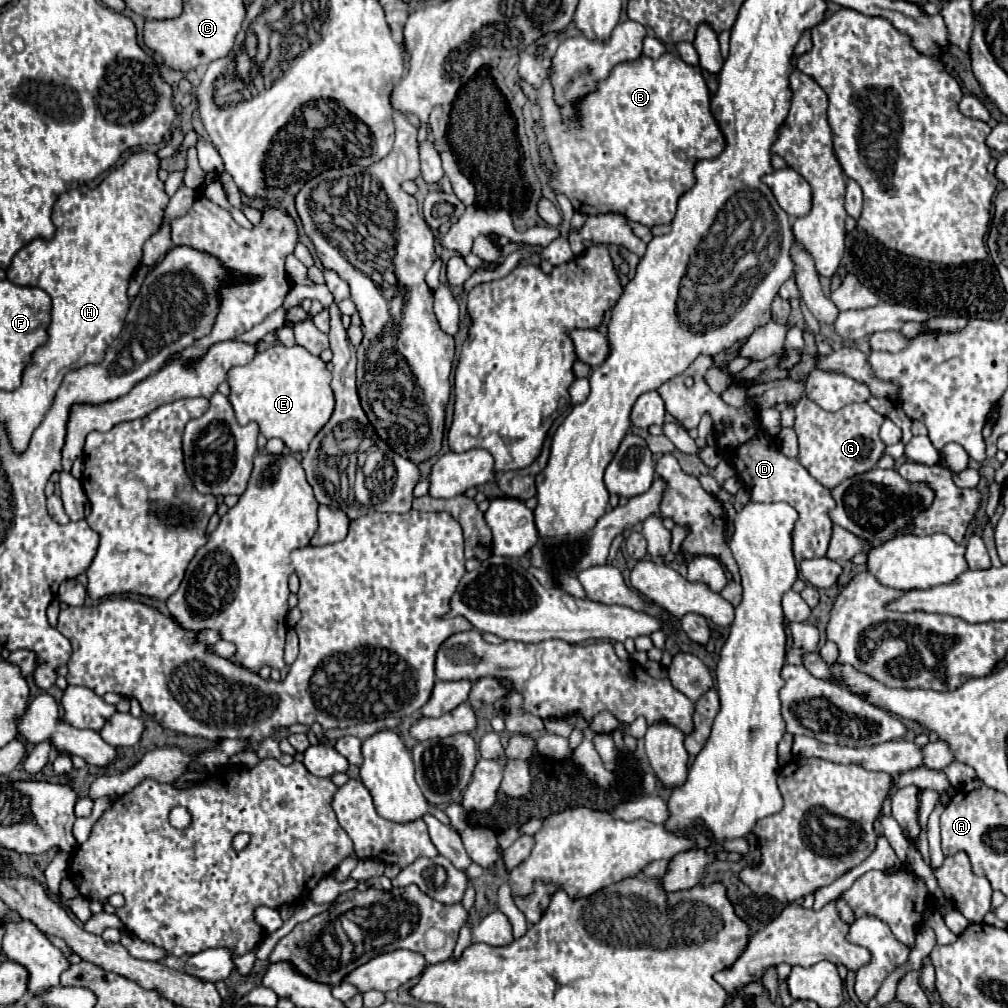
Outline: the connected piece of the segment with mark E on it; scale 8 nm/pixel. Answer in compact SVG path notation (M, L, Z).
M275 344L259 354L255 354L255 358L245 364L245 366L235 366L229 370L227 376L231 394L229 394L229 402L235 410L237 422L241 426L249 424L249 422L257 422L261 428L261 434L265 438L281 438L285 442L285 446L291 452L307 452L313 436L327 424L327 420L331 418L335 400L333 400L333 390L331 390L331 372L327 370L325 362L319 356L309 354L303 346L293 346L293 348L285 348L281 344Z

